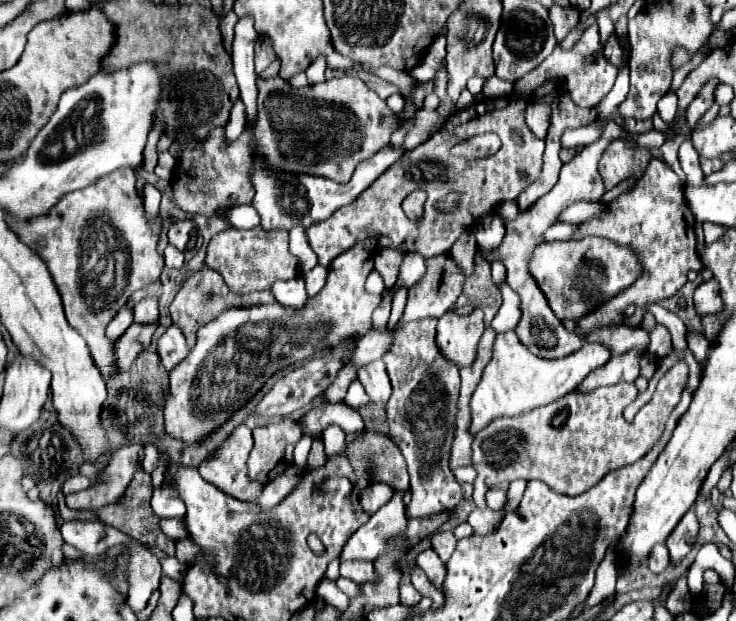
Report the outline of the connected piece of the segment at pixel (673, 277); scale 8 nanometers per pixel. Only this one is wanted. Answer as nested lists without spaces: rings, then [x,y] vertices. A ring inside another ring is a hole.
[[[652,159],[646,167],[644,177],[632,191],[614,199],[606,215],[582,223],[580,231],[574,235],[574,239],[582,239],[586,235],[600,235],[616,241],[618,245],[630,245],[640,253],[640,261],[644,267],[642,277],[630,289],[626,289],[626,293],[620,293],[614,301],[602,305],[602,309],[596,309],[594,313],[590,313],[590,317],[584,317],[580,321],[582,331],[590,331],[596,327],[618,327],[624,319],[624,309],[632,303],[644,309],[642,329],[652,331],[656,327],[656,319],[648,313],[646,305],[672,297],[688,281],[688,271],[702,269],[702,261],[696,253],[692,213],[686,205],[686,199],[682,197],[682,185],[678,177],[667,167],[669,166],[665,162]]]

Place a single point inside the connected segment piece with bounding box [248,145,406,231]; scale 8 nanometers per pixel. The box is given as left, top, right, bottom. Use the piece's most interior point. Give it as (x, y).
(283, 200)

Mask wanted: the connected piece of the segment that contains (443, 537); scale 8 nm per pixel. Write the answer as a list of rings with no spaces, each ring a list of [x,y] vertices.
[[[448,529],[448,531],[436,531],[432,535],[432,549],[438,553],[438,557],[448,563],[450,557],[452,557],[452,551],[454,551],[454,545],[456,545],[456,537],[454,533]]]

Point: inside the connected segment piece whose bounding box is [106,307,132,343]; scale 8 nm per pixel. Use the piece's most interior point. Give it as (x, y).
(123, 320)

